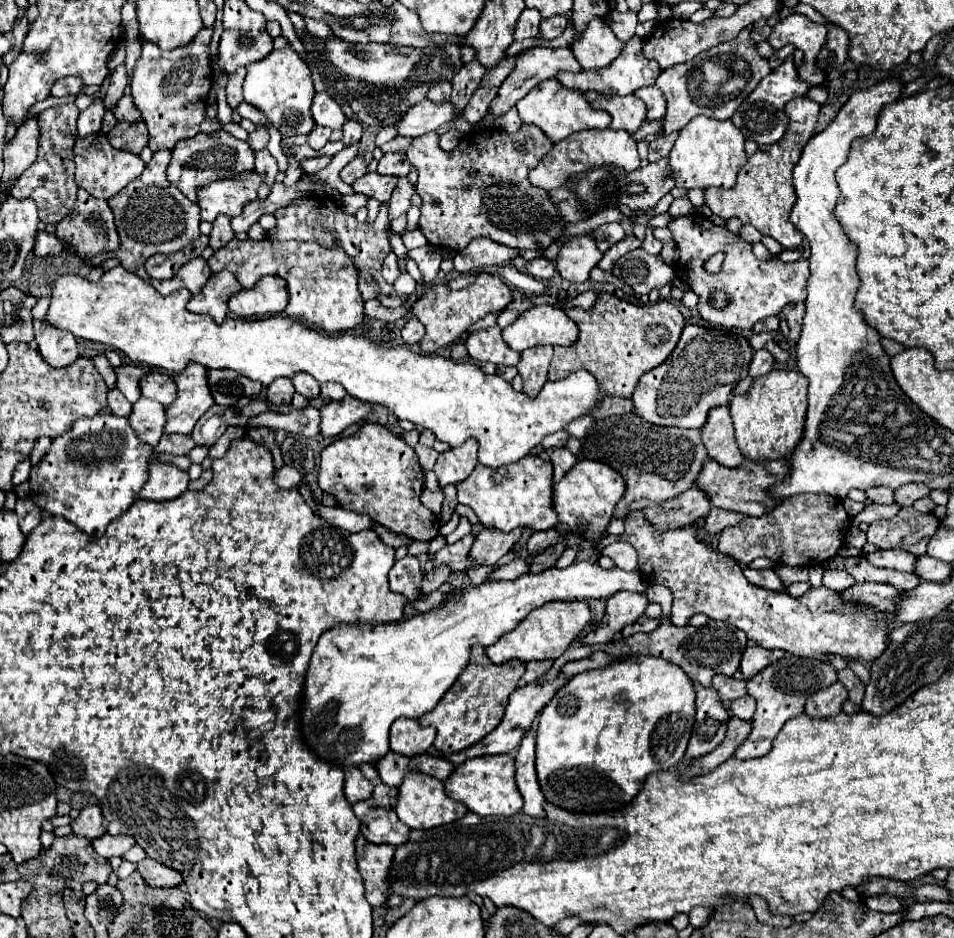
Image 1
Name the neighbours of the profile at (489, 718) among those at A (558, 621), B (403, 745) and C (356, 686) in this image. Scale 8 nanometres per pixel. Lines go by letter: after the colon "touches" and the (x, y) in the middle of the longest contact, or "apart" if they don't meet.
A: touches (506, 661)
B: touches (430, 726)
C: touches (444, 693)

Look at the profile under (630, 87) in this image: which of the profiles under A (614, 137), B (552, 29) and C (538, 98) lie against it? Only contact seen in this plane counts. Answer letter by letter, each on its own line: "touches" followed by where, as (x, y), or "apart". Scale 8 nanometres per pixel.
A: apart
B: apart
C: touches (568, 87)

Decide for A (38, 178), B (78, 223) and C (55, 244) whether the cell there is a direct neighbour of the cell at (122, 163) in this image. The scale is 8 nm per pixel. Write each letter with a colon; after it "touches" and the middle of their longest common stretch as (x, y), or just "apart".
A: touches (75, 164)
B: touches (92, 195)
C: apart

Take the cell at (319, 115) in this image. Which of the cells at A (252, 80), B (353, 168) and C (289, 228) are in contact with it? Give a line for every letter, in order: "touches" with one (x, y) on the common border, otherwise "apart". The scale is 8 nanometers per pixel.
A: touches (311, 110)
B: apart
C: apart

